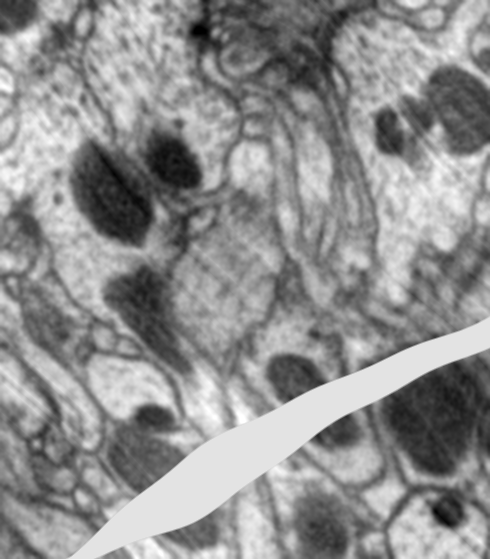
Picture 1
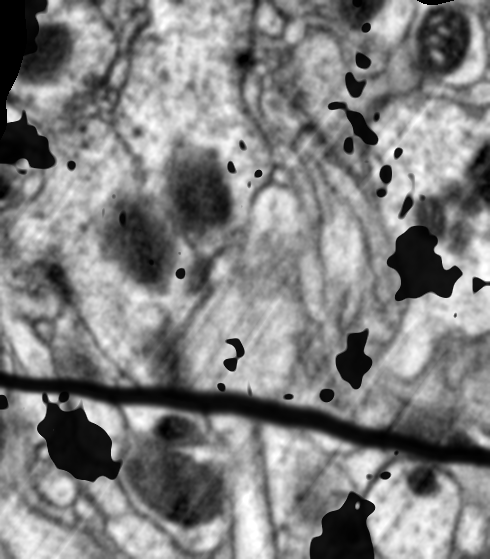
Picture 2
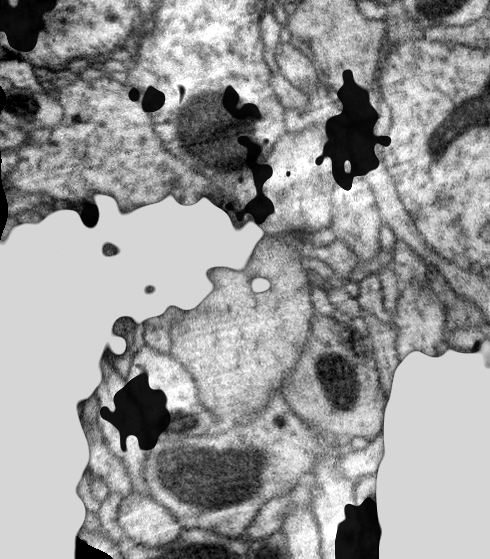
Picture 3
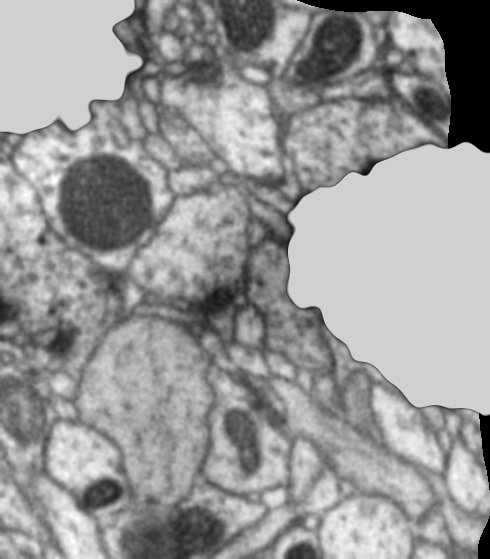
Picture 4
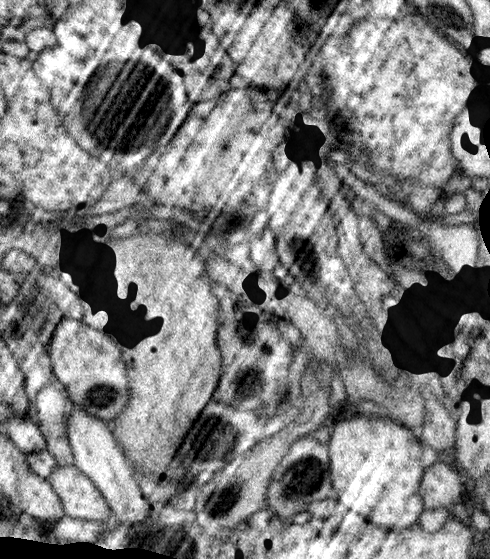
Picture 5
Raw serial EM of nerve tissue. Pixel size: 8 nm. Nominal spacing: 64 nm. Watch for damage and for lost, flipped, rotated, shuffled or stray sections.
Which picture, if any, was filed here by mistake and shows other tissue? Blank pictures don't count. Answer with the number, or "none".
none

